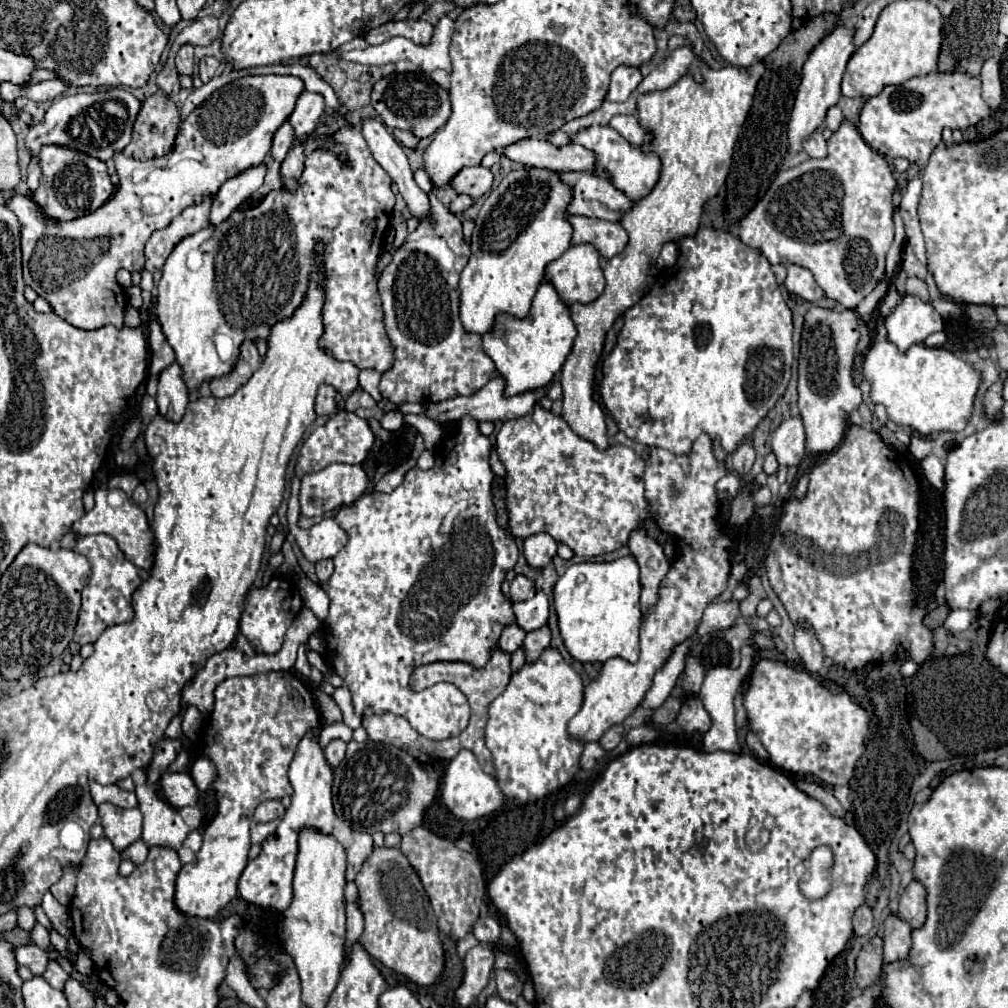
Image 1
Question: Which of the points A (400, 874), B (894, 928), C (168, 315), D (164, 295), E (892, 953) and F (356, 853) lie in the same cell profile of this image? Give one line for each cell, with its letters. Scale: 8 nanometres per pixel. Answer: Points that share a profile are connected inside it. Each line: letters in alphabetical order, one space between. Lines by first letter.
A
B E
C D
F

